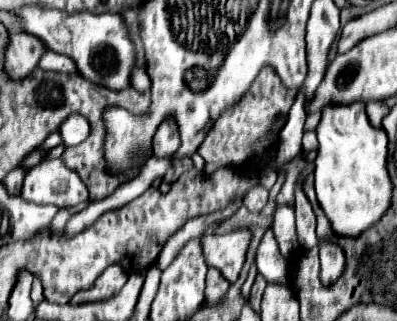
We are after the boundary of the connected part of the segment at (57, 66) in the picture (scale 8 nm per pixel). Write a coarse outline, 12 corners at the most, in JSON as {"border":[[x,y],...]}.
{"border":[[45,52],[39,68],[63,74],[77,72],[75,62],[57,52]]}

